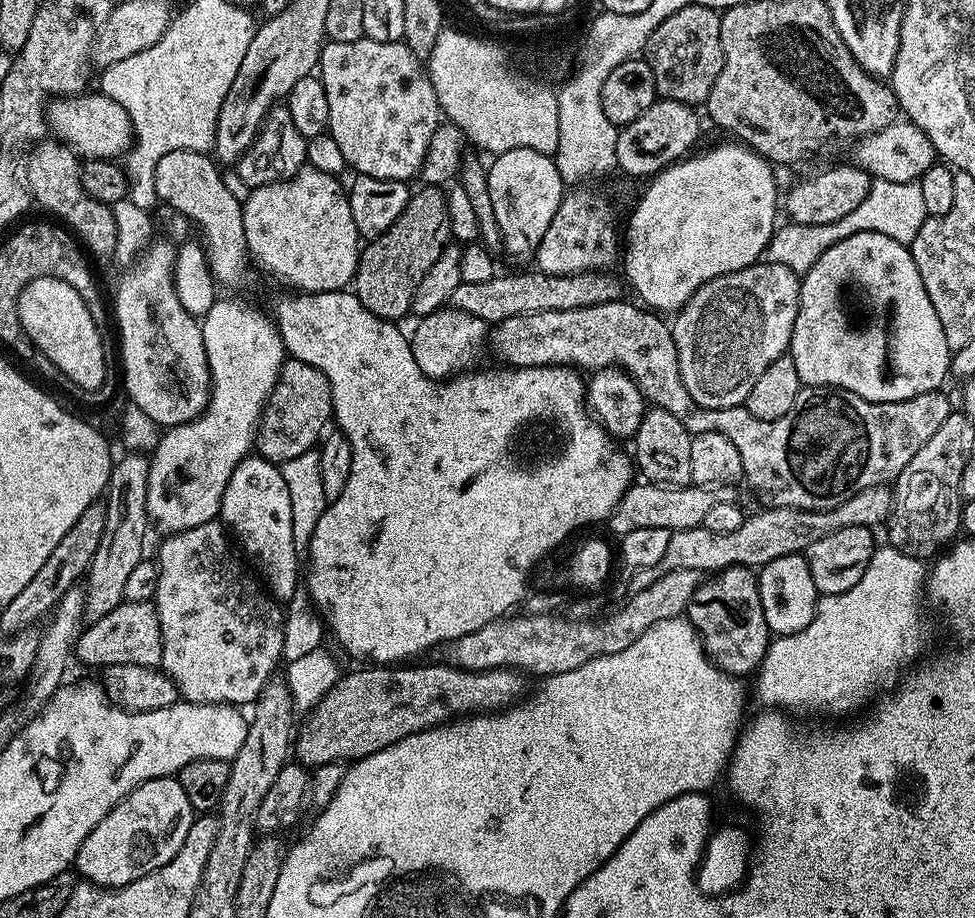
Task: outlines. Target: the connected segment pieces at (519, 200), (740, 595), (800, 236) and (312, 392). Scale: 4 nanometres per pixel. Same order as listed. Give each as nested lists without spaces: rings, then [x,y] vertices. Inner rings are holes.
[[[532,149],[506,150],[487,165],[490,202],[494,206],[494,218],[502,230],[503,251],[524,260],[535,253],[546,226],[554,218],[558,206],[564,201],[566,185],[558,174],[552,156]]]
[[[735,564],[705,579],[688,599],[686,618],[696,628],[705,654],[717,668],[737,678],[759,669],[770,643],[770,633],[766,614],[762,614],[758,576],[753,569]]]
[[[873,179],[870,194],[862,198],[862,206],[858,206],[858,210],[850,210],[846,218],[838,218],[838,222],[818,222],[818,226],[781,223],[772,233],[766,260],[767,263],[781,264],[797,274],[803,274],[810,270],[810,266],[814,266],[814,262],[818,262],[818,258],[822,258],[822,254],[826,254],[826,250],[830,250],[830,246],[842,242],[842,238],[850,238],[850,234],[859,232],[886,234],[894,238],[894,242],[911,246],[928,217],[919,183]]]
[[[285,359],[284,365],[280,368],[278,382],[264,403],[260,422],[254,428],[255,451],[264,459],[269,460],[271,464],[277,466],[290,462],[290,458],[298,458],[298,454],[311,452],[321,443],[328,428],[326,426],[330,424],[332,419],[332,391],[326,374],[322,374],[322,370],[318,370],[301,360]]]

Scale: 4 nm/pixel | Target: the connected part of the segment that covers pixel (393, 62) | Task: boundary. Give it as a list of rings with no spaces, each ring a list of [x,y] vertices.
[[[328,40],[320,51],[318,75],[330,105],[327,135],[338,142],[353,173],[411,181],[419,177],[430,138],[442,123],[438,97],[425,65],[403,42]]]

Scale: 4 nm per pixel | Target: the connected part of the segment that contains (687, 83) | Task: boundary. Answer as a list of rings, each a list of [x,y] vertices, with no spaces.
[[[689,2],[650,34],[646,59],[650,70],[654,70],[657,97],[693,106],[707,101],[714,82],[718,82],[718,74],[722,74],[724,51],[720,41],[720,17],[721,13],[715,8]]]

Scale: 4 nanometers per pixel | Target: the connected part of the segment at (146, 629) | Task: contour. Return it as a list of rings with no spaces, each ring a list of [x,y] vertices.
[[[125,601],[102,618],[91,621],[76,639],[75,659],[99,669],[109,664],[133,664],[147,668],[160,668],[162,658],[162,630],[158,622],[155,603]]]

